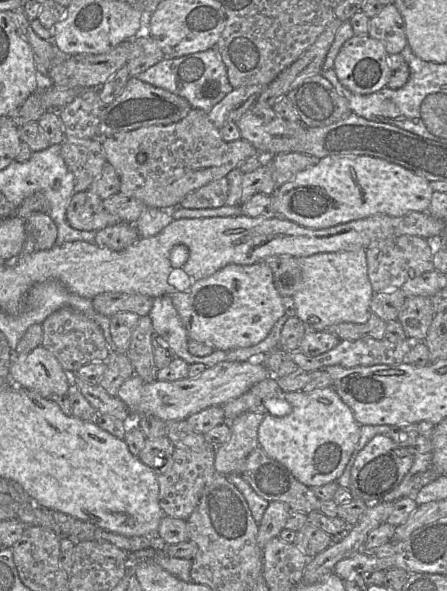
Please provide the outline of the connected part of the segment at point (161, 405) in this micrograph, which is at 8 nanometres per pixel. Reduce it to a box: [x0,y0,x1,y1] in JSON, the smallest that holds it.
[116,361,271,422]

